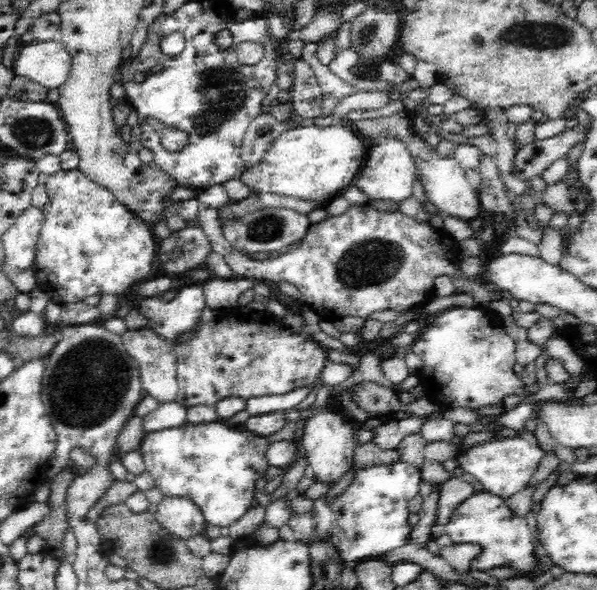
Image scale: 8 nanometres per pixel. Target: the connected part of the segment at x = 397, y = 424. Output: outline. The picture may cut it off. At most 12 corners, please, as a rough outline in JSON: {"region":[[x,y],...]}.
{"region":[[440,414],[386,418],[372,429],[372,443],[397,450],[406,436],[421,434],[422,424]]}

